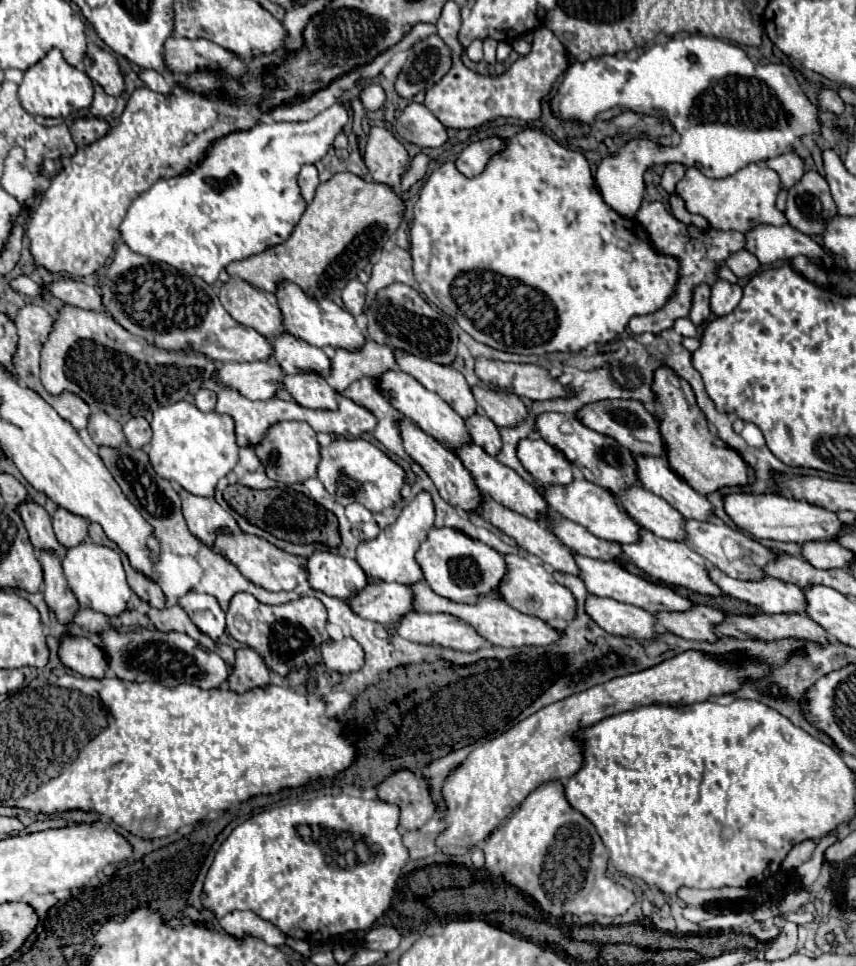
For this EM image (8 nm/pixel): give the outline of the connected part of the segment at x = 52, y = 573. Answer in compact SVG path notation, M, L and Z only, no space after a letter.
M39 550L37 558L43 566L45 602L57 614L61 624L69 624L79 606L75 602L75 594L71 594L71 588L67 586L67 580L63 578L61 560L53 550Z

